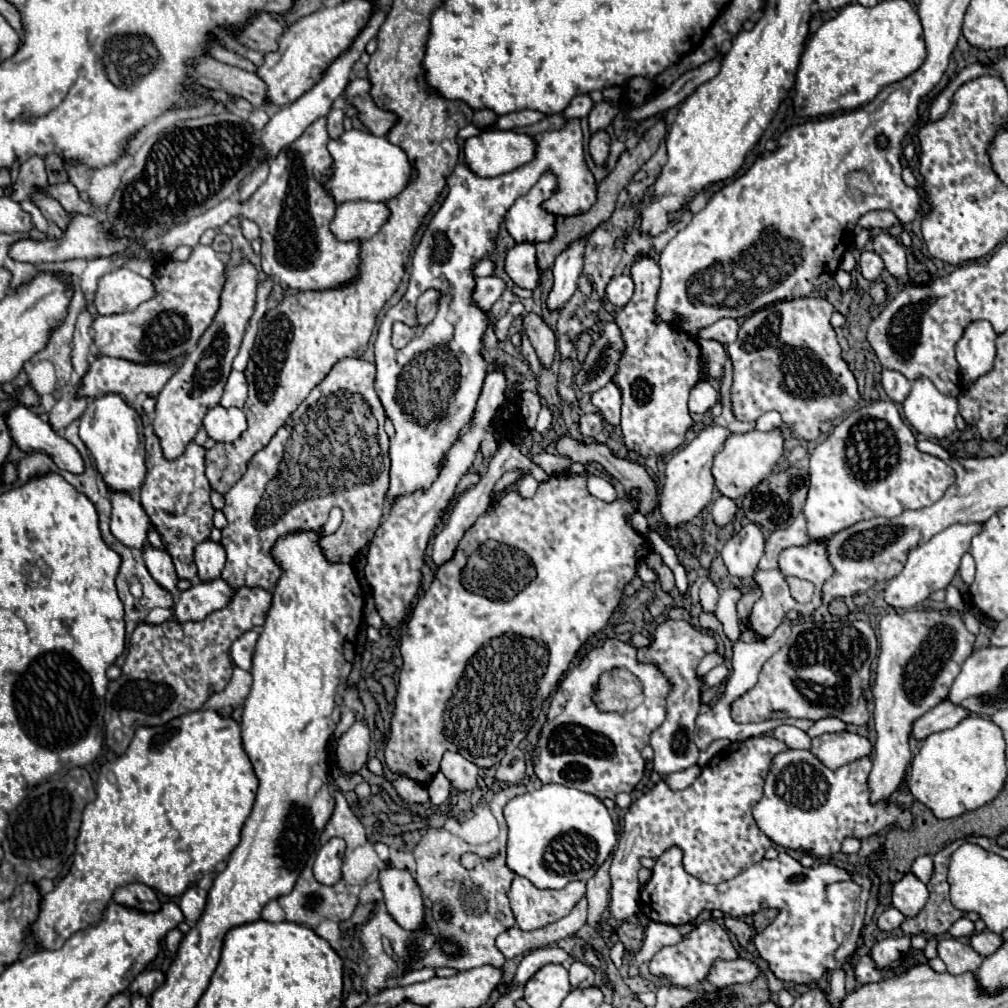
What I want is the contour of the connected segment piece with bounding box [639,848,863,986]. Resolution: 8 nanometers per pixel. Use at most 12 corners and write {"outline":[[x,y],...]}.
{"outline":[[679,848],[641,890],[649,920],[779,914],[755,936],[779,980],[841,968],[863,886],[783,850],[713,886]]}

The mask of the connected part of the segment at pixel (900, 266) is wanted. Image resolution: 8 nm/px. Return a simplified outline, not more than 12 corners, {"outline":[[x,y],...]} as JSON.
{"outline":[[893,236],[873,238],[875,252],[899,286],[911,282],[905,250]]}

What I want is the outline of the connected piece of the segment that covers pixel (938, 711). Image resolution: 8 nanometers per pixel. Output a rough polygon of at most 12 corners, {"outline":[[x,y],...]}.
{"outline":[[949,700],[913,720],[911,738],[953,728],[969,716]]}

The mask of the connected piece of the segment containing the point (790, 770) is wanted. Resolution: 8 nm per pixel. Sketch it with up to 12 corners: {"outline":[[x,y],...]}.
{"outline":[[775,756],[757,826],[781,848],[841,850],[911,812],[869,804],[863,756]]}

